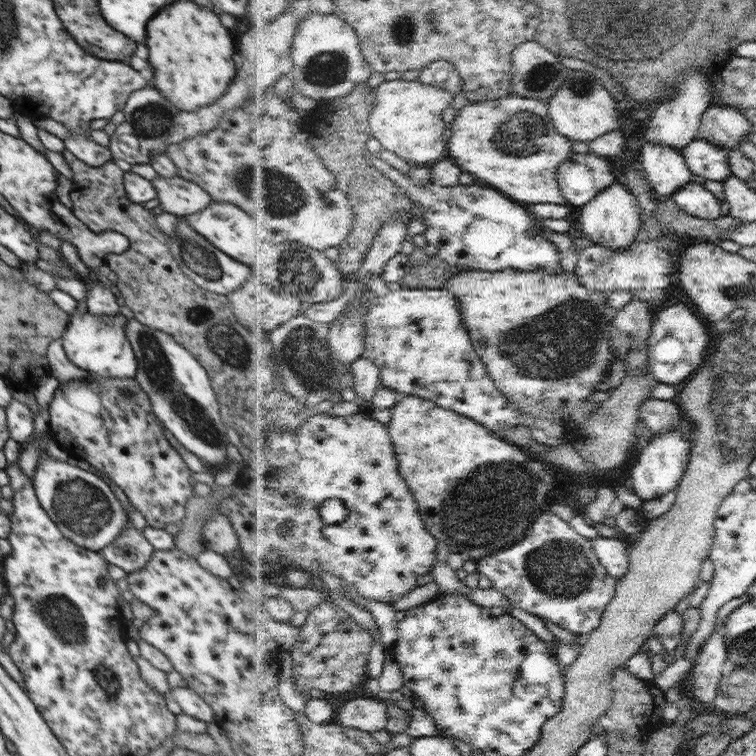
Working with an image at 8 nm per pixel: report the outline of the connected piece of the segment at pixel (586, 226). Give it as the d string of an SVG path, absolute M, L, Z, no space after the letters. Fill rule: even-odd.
M622 179L601 191L591 203L584 206L581 212L578 220L582 224L583 234L586 234L596 245L602 244L614 250L630 250L639 239L645 236L642 206Z

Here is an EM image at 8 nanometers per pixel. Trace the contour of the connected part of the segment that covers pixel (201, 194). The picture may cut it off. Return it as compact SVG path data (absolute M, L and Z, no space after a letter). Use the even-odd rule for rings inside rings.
M180 175L158 176L151 180L162 210L178 217L200 212L212 204L210 194L200 185Z

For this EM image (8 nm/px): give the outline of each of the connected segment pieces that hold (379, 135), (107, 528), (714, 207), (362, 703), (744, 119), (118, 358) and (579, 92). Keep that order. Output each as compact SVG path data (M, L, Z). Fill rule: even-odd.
M421 79L385 80L378 87L378 100L371 116L373 135L384 148L395 152L410 164L436 164L449 152L451 125L444 120L444 110L453 106L456 97L452 91L429 85Z
M47 452L40 453L40 461L38 461L32 482L35 496L41 508L48 514L60 533L65 538L72 540L77 546L99 552L109 546L128 525L128 514L123 510L120 502L115 498L111 488L104 480L89 471L82 470L82 468L70 466L67 461L54 459Z
M688 183L670 197L689 212L703 219L717 219L721 215L720 203L703 183Z
M378 698L351 699L345 703L339 714L339 724L360 728L376 734L390 722L390 702Z
M716 102L703 114L698 138L731 151L746 142L752 130L753 124L746 113L738 107Z
M88 310L85 313L71 313L70 322L61 338L68 359L73 366L100 377L132 378L136 376L138 361L134 349L126 337L124 324L127 318L122 314L100 317Z
M569 70L569 72L564 87L550 99L550 114L559 132L574 141L590 144L610 131L620 130L622 116L618 114L618 101L604 86L602 80L588 70Z

